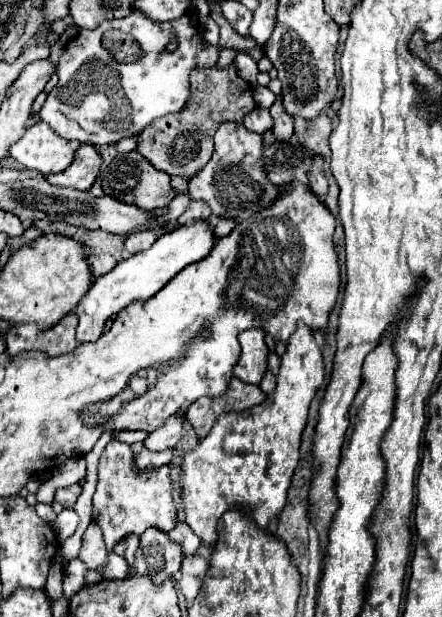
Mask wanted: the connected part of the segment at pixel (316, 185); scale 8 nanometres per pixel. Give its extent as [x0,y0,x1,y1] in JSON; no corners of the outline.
[307,156,327,196]

